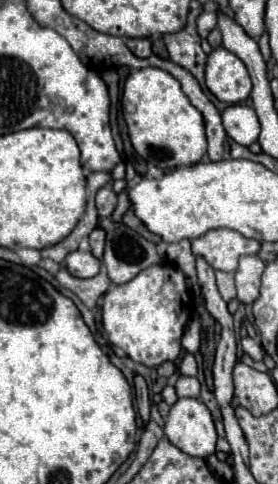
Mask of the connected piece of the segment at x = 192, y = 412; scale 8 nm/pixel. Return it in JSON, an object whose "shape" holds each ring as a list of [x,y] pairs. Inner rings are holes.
{"shape":[[[180,397],[166,417],[166,437],[184,453],[206,459],[216,447],[216,429],[208,407],[194,397]]]}

